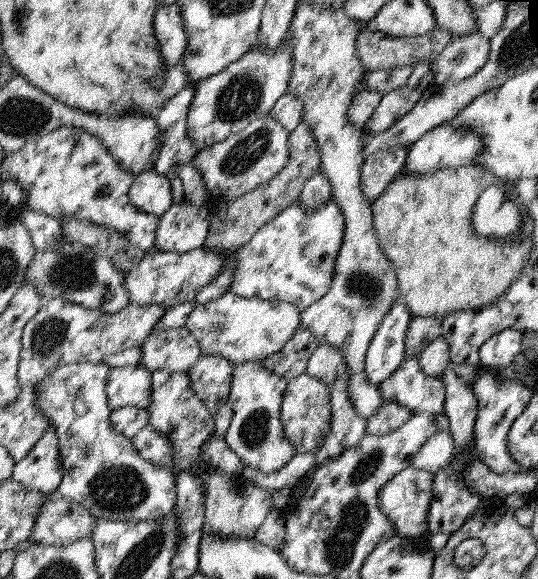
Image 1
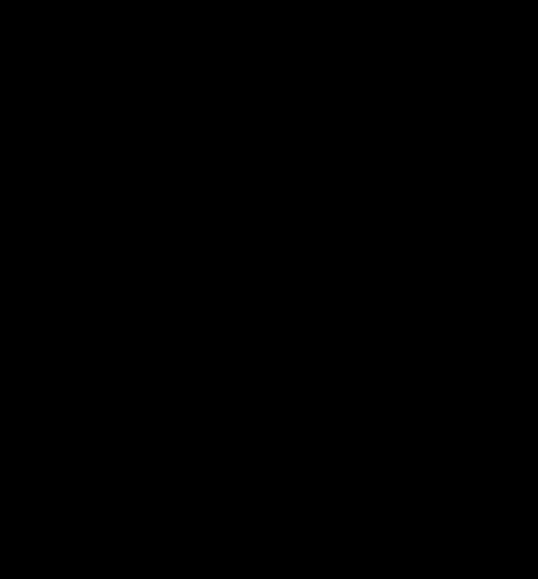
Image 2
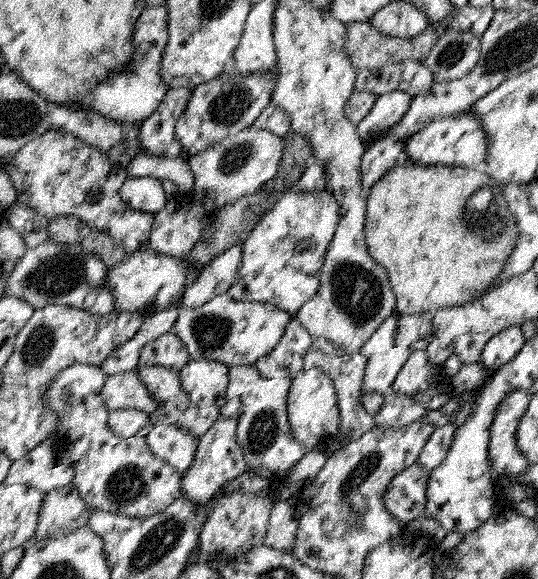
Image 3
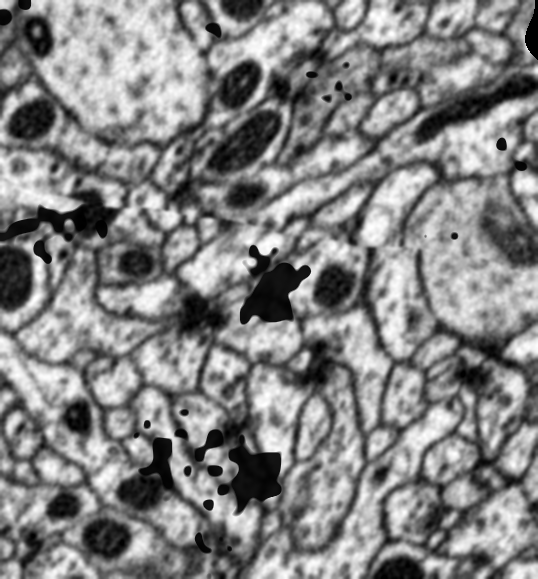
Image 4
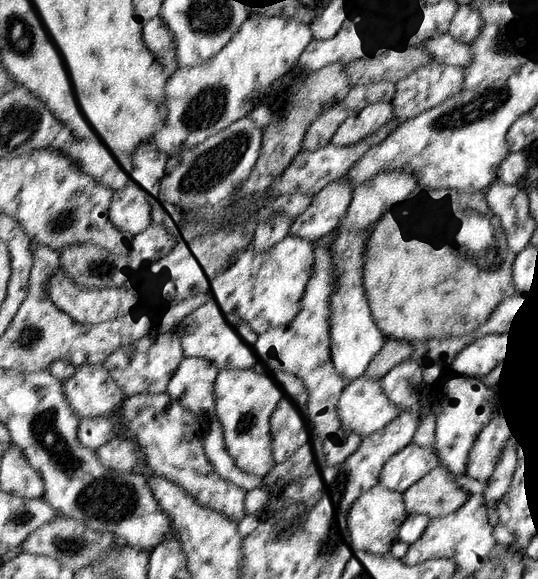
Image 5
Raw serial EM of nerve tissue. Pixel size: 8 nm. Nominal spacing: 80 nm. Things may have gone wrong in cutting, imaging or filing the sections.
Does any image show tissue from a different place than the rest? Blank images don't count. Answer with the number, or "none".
none

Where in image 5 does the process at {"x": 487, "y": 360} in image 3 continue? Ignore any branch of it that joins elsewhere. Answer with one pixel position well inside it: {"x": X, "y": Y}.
{"x": 478, "y": 360}

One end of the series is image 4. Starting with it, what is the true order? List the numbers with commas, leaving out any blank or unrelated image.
4, 5, 1, 3

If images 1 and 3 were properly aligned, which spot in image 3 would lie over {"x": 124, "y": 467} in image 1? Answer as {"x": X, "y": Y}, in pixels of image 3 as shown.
{"x": 131, "y": 464}

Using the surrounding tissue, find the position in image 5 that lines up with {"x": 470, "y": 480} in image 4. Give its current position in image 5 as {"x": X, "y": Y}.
{"x": 428, "y": 490}

